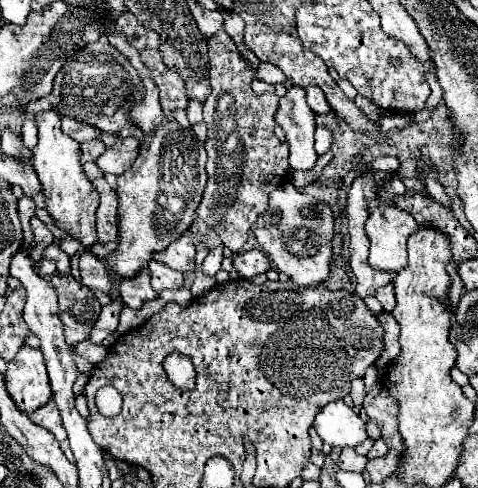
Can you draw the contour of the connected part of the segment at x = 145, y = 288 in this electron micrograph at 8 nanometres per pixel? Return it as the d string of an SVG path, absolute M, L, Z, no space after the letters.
M144 268L136 278L120 282L120 300L128 308L142 308L144 302L158 298L158 294L150 286L150 272Z

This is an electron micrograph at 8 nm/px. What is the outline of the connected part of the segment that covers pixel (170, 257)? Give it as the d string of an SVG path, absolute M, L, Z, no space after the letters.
M184 234L182 238L174 240L164 252L154 254L154 260L162 262L168 268L178 270L178 272L194 272L196 270L194 256L196 256L196 248L194 248L190 236Z

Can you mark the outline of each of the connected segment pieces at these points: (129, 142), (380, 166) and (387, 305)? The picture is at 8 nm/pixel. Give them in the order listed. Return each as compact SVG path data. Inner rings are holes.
M118 138L112 148L106 148L104 154L100 154L96 158L96 164L104 174L118 176L134 164L136 156L138 156L138 140L136 138Z
M380 156L370 166L373 171L384 171L392 174L398 170L400 162L395 156Z
M386 284L382 290L378 290L376 298L382 304L382 310L390 312L394 308L394 290L392 290L392 284Z

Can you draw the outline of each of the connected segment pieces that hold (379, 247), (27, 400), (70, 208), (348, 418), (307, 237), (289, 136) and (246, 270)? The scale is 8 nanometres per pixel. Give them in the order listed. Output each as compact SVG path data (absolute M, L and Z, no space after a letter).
M378 198L368 200L368 204L370 204L370 216L368 216L368 222L366 222L366 234L370 238L370 258L368 258L368 262L376 270L398 274L400 270L404 270L408 266L406 242L418 230L418 224L410 214L404 214L404 210L398 210L398 206L382 204Z
M24 346L14 360L8 362L4 380L10 398L24 414L34 412L50 400L50 380L46 378L42 352L36 348Z
M54 108L36 114L36 122L38 122L38 144L32 150L34 152L32 166L42 184L46 210L58 228L62 228L68 236L78 240L84 248L90 248L98 240L96 220L94 220L98 208L98 192L82 172L82 164L78 158L78 142L62 134L60 116L58 110Z
M344 400L328 402L316 414L314 428L326 444L340 448L358 446L368 438L366 424L360 420L358 414L354 414L350 406L344 404Z
M276 188L270 192L268 210L254 224L254 236L262 244L264 254L274 262L276 270L286 274L298 286L314 286L328 278L334 238L334 214L316 198L296 188Z
M296 86L280 98L280 108L276 112L276 122L286 132L286 142L290 146L290 168L292 170L312 170L316 164L314 150L314 112L306 106L306 92Z
M260 250L234 254L232 260L234 260L234 268L240 272L242 278L252 278L256 274L262 274L262 272L270 270L270 262Z

